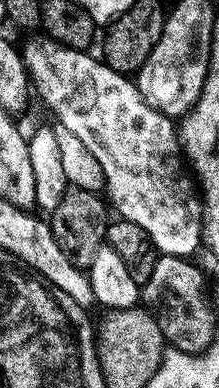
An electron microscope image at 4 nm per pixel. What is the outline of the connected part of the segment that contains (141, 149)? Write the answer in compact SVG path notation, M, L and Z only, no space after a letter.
M48 37L40 38L31 40L26 47L23 47L25 67L29 70L32 86L35 88L36 94L38 91L46 105L57 114L57 119L61 122L60 126L66 131L75 133L75 137L79 137L79 141L83 141L83 145L91 153L91 157L95 157L95 161L99 163L99 169L105 178L103 187L106 192L109 190L107 199L111 204L112 210L120 218L127 221L135 221L135 225L139 225L139 229L146 231L160 254L179 255L182 257L196 256L196 251L200 249L201 245L203 246L203 199L199 194L198 184L195 182L194 176L191 174L190 168L183 158L183 143L179 138L179 131L175 126L174 120L170 116L151 109L151 105L147 105L147 101L143 101L136 82L129 75L121 75L115 69L108 67L98 56L96 59L93 53L89 51L76 51L70 47L64 47L62 43L57 43L54 39Z

